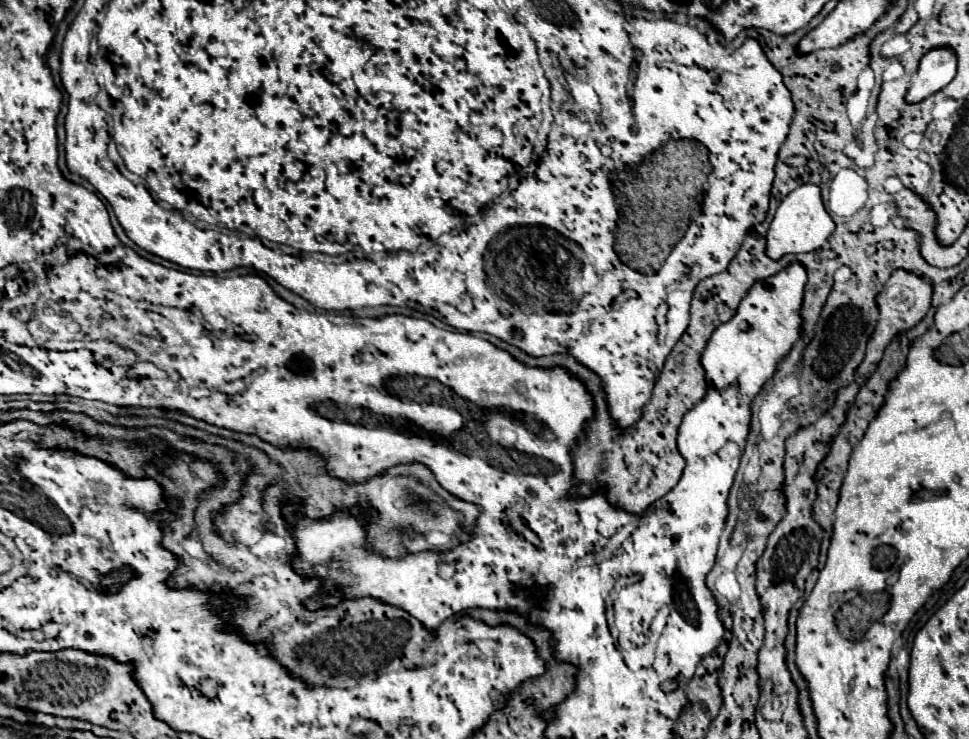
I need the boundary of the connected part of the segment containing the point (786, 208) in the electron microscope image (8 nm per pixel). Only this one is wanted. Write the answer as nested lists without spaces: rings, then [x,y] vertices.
[[[802,184],[796,190],[792,190],[790,194],[786,194],[786,198],[782,198],[782,202],[776,206],[776,214],[774,214],[774,218],[768,226],[768,234],[766,234],[768,256],[772,260],[780,260],[784,254],[814,252],[814,250],[822,248],[822,244],[826,242],[824,232],[826,232],[826,240],[828,240],[830,234],[834,232],[834,222],[830,220],[826,208],[824,208],[824,202],[820,198],[820,188],[816,184]]]

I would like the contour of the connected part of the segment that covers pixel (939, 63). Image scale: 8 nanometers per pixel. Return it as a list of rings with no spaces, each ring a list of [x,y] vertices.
[[[934,48],[920,58],[916,74],[910,74],[910,84],[906,92],[908,102],[920,102],[926,96],[936,94],[952,80],[952,74],[944,70],[942,54],[942,48]]]

